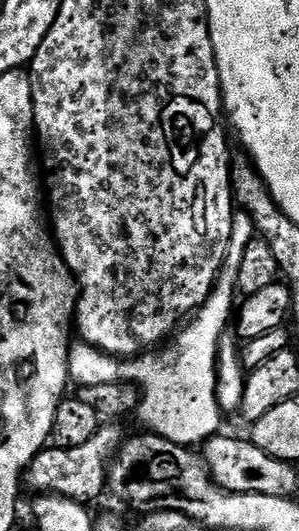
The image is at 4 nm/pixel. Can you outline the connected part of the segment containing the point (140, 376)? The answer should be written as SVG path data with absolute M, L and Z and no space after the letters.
M240 214L232 221L230 246L226 249L224 267L216 278L210 298L197 308L194 315L179 329L175 337L176 344L169 343L160 357L156 354L141 354L135 358L109 356L95 348L93 344L76 342L68 350L68 374L73 385L102 386L117 382L131 382L140 389L141 397L152 396L152 428L157 436L166 438L175 444L200 446L209 436L221 431L220 403L216 393L216 359L220 349L220 340L226 335L227 326L234 316L232 299L237 299L236 275L239 264L246 254L248 244L254 238L252 221Z

